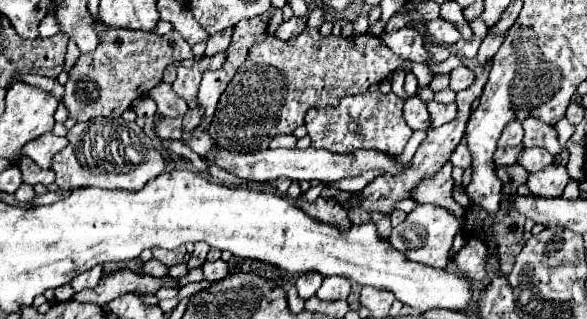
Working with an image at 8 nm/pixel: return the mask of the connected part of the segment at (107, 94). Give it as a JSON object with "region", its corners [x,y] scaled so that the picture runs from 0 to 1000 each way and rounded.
{"region":[[[164,69],[164,88],[170,94],[174,138],[153,169],[136,169],[133,194],[116,232],[112,295],[106,307],[129,382],[150,382],[153,370],[167,364],[204,370],[232,307],[245,301],[276,251],[276,226],[286,201],[330,182],[320,132],[296,94],[279,113],[266,113],[242,94],[184,88],[174,69]]]}

